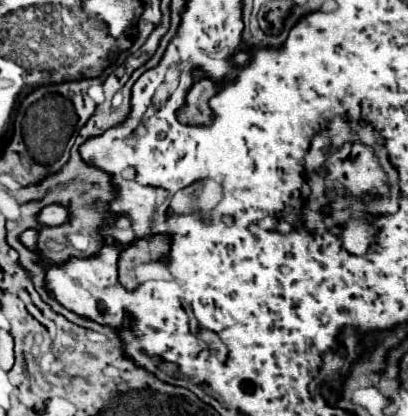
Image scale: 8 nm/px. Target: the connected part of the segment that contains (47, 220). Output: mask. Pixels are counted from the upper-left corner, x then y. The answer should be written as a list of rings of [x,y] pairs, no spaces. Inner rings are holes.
[[[51,205],[51,207],[45,207],[39,215],[39,221],[43,225],[61,225],[67,221],[67,209],[65,207],[59,207],[59,205]]]

